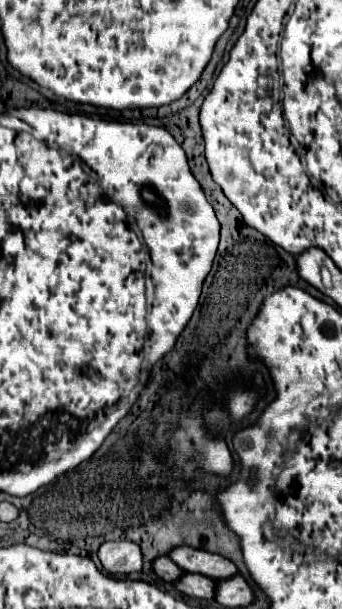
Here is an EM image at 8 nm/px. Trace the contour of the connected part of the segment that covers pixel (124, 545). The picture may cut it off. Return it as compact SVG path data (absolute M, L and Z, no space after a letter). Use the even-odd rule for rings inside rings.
M119 540L119 542L105 542L99 548L99 560L103 568L109 574L133 574L143 570L143 552L139 544L133 544L129 540Z

